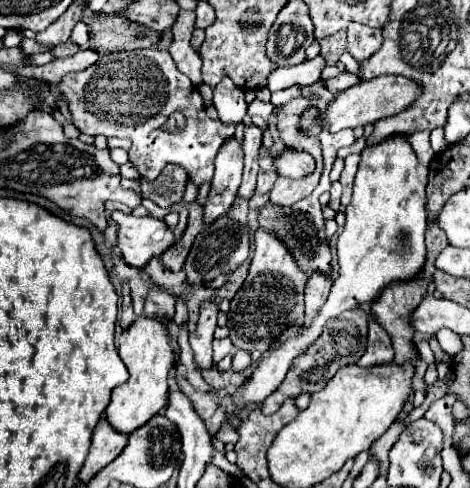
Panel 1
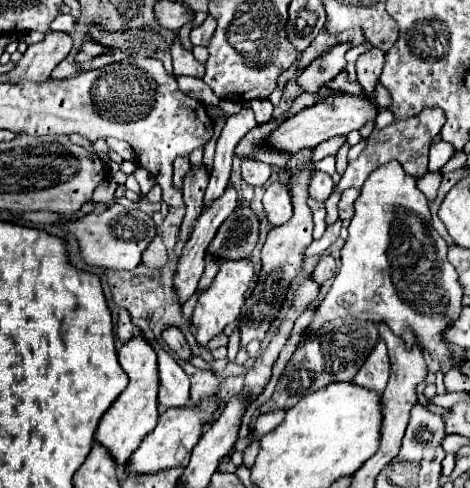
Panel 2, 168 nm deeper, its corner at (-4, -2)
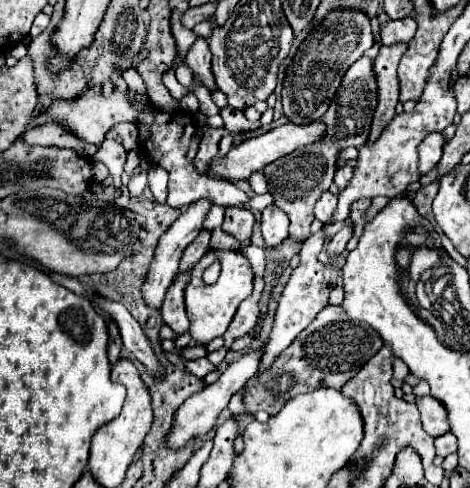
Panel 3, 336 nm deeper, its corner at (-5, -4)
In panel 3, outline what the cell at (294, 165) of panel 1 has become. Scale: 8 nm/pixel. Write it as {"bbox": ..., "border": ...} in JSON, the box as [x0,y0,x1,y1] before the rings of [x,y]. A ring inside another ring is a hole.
{"bbox":[314,190,338,224],"border":[[[326,190],[326,192],[320,196],[320,200],[318,200],[316,206],[314,206],[314,214],[316,214],[316,218],[318,218],[320,222],[324,222],[324,224],[330,222],[332,214],[334,214],[336,200],[338,200],[338,198],[336,198],[330,190]]]}

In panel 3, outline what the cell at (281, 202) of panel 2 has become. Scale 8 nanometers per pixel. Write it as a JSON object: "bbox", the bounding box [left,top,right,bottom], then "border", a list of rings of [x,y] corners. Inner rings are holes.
{"bbox":[262,204,288,246],"border":[[[270,204],[262,212],[262,236],[266,246],[278,246],[288,238],[288,216],[276,204]]]}

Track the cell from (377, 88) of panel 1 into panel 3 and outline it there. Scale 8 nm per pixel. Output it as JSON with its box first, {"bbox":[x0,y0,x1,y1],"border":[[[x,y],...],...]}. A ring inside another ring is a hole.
{"bbox":[210,120,326,182],"border":[[[320,120],[318,122],[304,124],[304,126],[296,126],[296,124],[288,122],[284,126],[278,126],[274,130],[268,130],[262,136],[248,138],[242,144],[232,146],[230,152],[224,158],[214,158],[214,162],[210,162],[210,170],[214,170],[218,176],[222,176],[222,178],[226,178],[230,182],[234,182],[234,180],[246,180],[252,172],[258,172],[264,166],[268,166],[270,162],[292,154],[296,148],[302,148],[302,146],[312,144],[312,142],[320,142],[324,136],[326,136],[326,124],[320,122]]]}

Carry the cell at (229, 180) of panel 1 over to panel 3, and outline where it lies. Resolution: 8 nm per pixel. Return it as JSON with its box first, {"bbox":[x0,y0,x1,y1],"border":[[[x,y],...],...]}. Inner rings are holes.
{"bbox":[160,268,192,334],"border":[[[192,268],[180,272],[180,274],[174,278],[174,282],[172,282],[172,286],[168,288],[166,298],[164,298],[164,302],[162,302],[162,308],[160,308],[164,322],[166,322],[176,334],[186,332],[188,326],[190,326],[188,316],[186,316],[186,306],[184,306],[184,290],[186,290],[186,286],[188,286],[188,282],[190,282],[190,272],[192,272]]]}

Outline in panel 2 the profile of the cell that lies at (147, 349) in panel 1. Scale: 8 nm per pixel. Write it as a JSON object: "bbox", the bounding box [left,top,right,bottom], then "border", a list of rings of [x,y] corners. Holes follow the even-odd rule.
{"bbox":[95,336,159,466],"border":[[[133,336],[119,350],[119,364],[129,376],[127,388],[113,402],[113,408],[105,412],[99,420],[95,442],[101,444],[109,454],[115,456],[115,464],[121,466],[129,460],[129,456],[139,448],[141,440],[155,428],[157,424],[157,388],[159,388],[159,370],[157,370],[157,354],[149,346],[143,336]]]}

